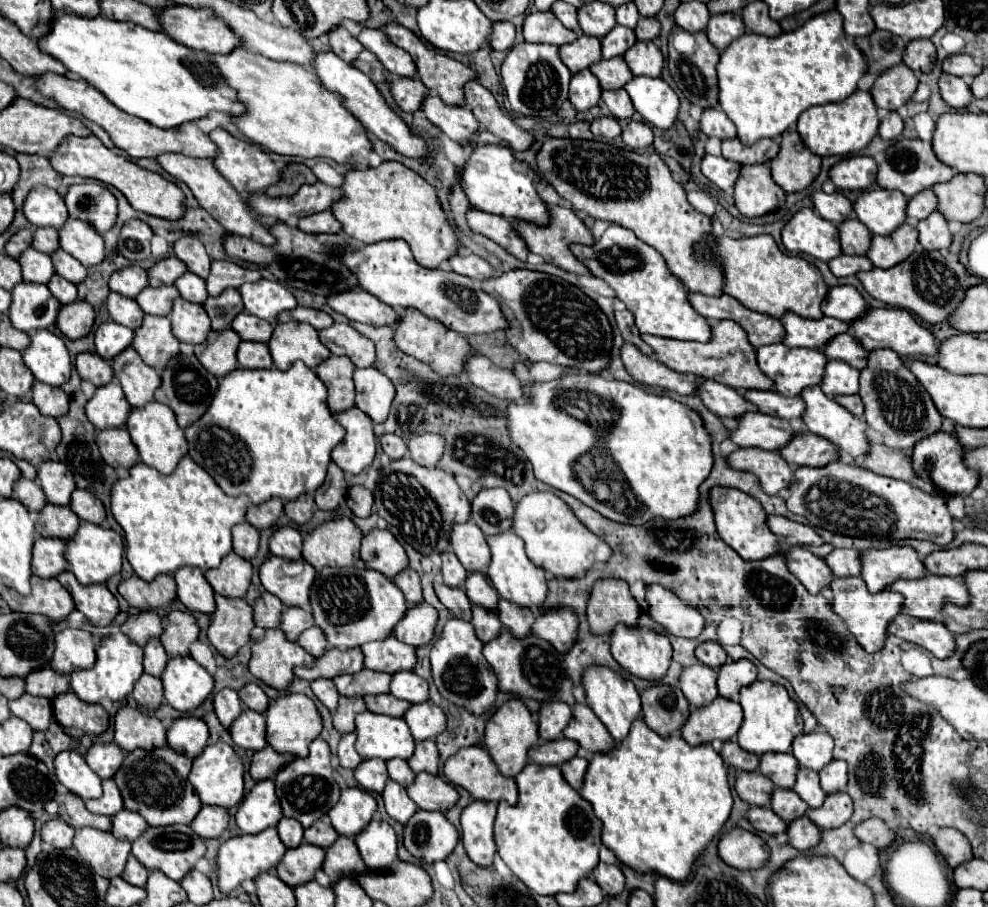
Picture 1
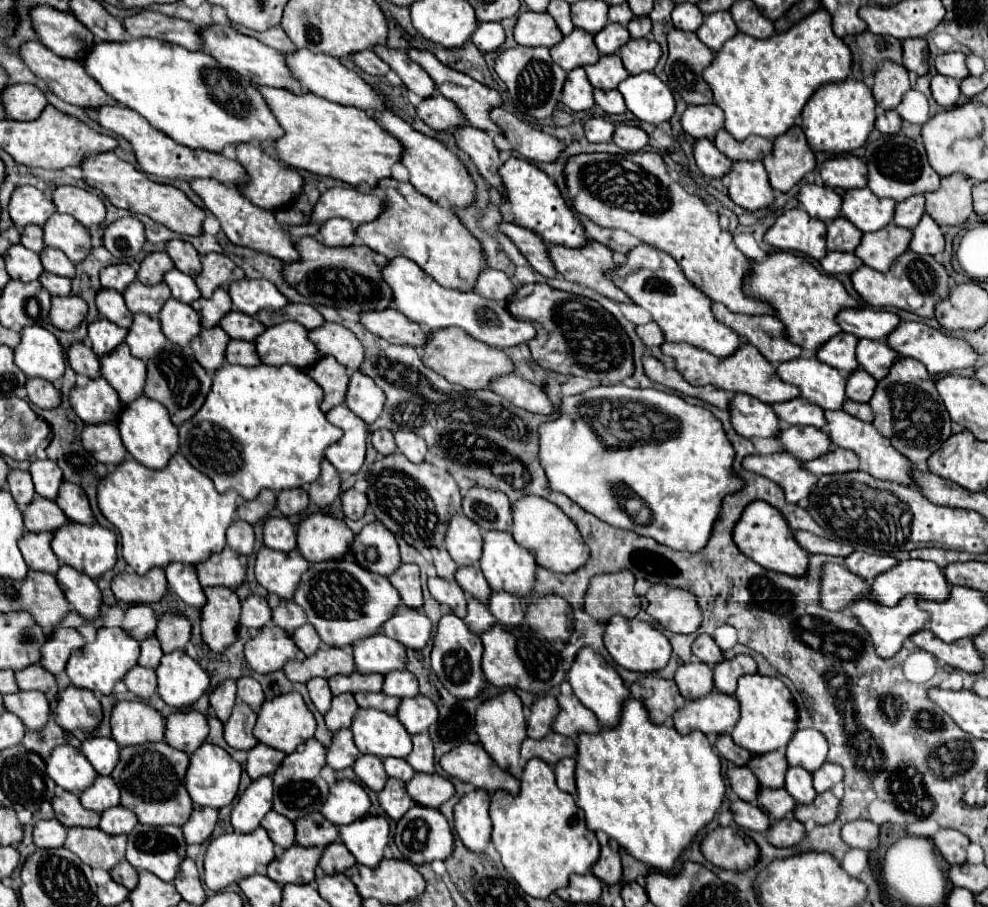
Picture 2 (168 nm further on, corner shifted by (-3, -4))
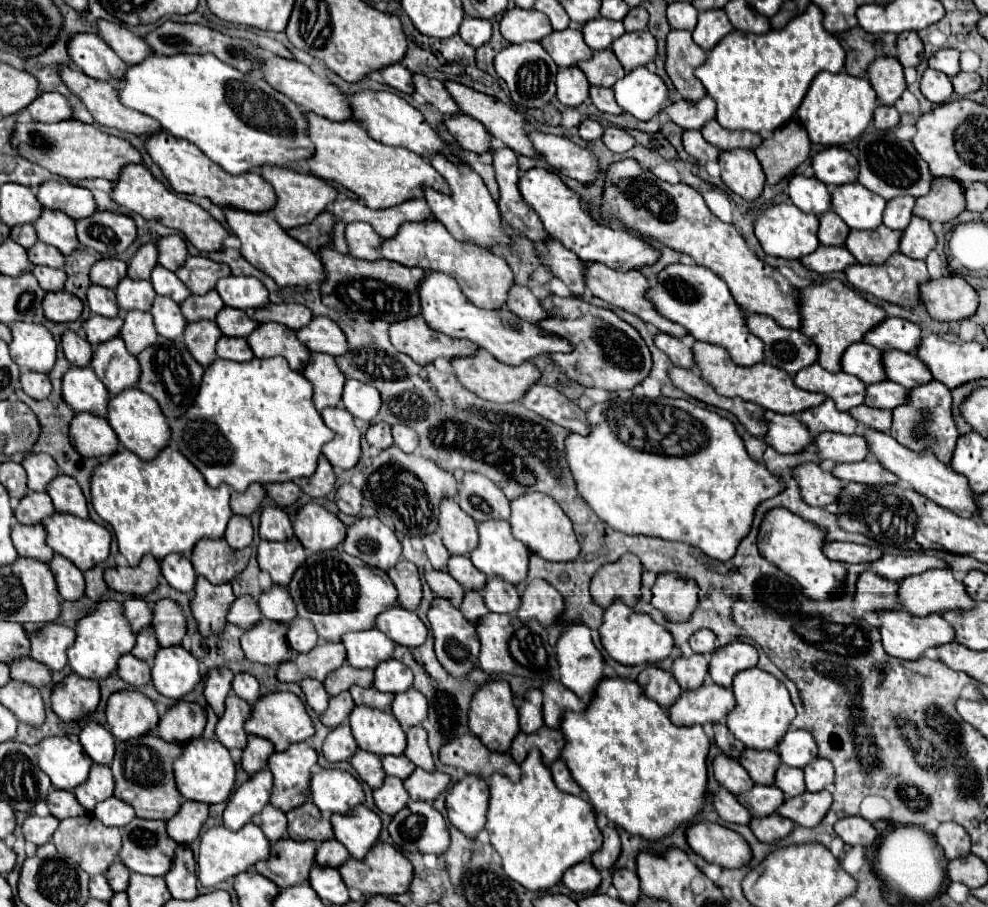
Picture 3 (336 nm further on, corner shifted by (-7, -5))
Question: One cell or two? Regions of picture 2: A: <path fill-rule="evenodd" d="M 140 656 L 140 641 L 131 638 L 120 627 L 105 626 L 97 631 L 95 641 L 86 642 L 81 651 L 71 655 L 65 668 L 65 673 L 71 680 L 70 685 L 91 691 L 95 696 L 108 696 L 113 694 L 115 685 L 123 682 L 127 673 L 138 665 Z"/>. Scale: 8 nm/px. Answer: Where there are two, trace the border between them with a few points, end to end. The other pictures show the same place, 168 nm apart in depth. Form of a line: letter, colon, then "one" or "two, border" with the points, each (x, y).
A: one

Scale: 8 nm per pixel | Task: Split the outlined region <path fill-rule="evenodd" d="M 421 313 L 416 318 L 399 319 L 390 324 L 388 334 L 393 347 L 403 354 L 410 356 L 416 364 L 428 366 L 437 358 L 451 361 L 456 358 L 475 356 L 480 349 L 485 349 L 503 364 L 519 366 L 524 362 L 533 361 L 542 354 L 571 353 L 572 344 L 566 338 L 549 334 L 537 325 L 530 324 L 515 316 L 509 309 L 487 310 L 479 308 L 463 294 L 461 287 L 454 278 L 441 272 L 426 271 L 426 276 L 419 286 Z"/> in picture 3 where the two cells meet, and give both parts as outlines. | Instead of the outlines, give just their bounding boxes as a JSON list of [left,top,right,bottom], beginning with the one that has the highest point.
[[419,271,572,366],[388,315,480,366]]

